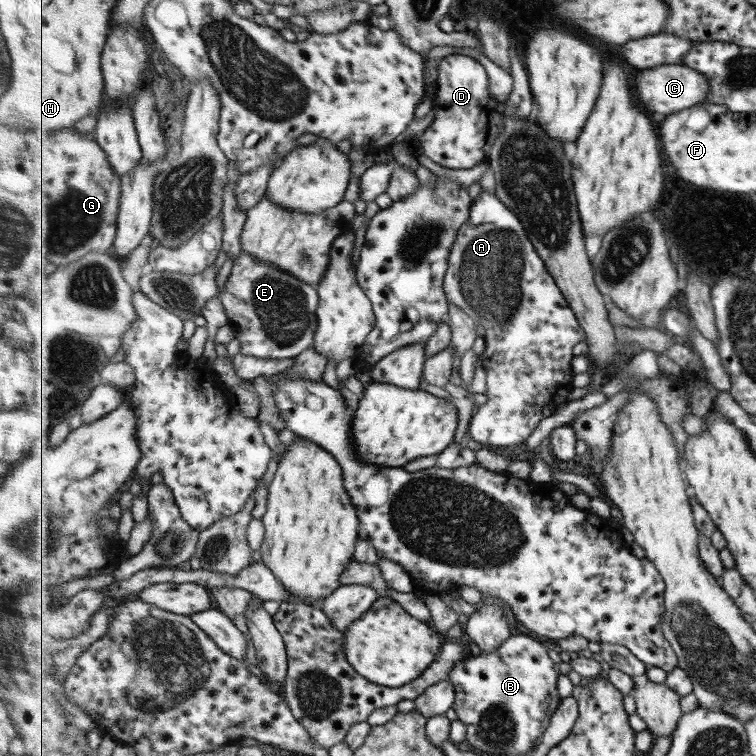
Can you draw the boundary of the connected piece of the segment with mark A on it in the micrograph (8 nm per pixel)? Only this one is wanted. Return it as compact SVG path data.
M481 191L472 206L469 224L464 224L459 231L459 244L455 244L449 263L445 278L448 300L485 328L488 344L483 354L487 401L472 416L468 428L470 436L484 446L499 451L504 446L524 443L537 430L541 420L555 416L559 407L577 394L571 369L573 348L579 342L587 343L589 336L562 288L559 288L558 281L535 249L522 219L497 193Z

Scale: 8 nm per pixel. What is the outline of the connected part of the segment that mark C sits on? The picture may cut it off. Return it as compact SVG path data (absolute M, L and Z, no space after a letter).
M686 64L659 66L659 68L650 68L649 70L639 70L639 74L635 76L635 88L639 100L642 100L644 107L649 108L651 112L673 114L673 112L679 112L679 110L685 110L685 108L705 102L710 95L710 80Z

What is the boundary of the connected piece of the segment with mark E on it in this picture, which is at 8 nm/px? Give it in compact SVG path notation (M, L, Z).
M241 250L224 288L219 300L235 338L241 342L241 353L260 359L294 359L312 348L320 303L316 286Z

